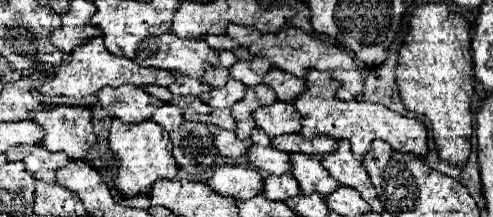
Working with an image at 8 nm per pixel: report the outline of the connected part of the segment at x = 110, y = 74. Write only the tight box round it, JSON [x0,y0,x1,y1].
[40,36,174,96]

